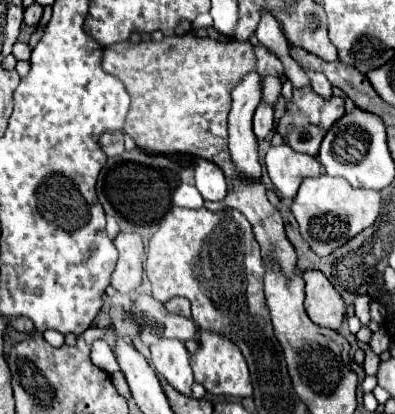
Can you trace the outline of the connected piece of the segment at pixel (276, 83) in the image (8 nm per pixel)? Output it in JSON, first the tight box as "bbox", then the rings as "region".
{"bbox":[261,76,283,104],"region":[[[263,76],[263,100],[261,104],[277,104],[277,98],[281,94],[283,80],[277,76]]]}

